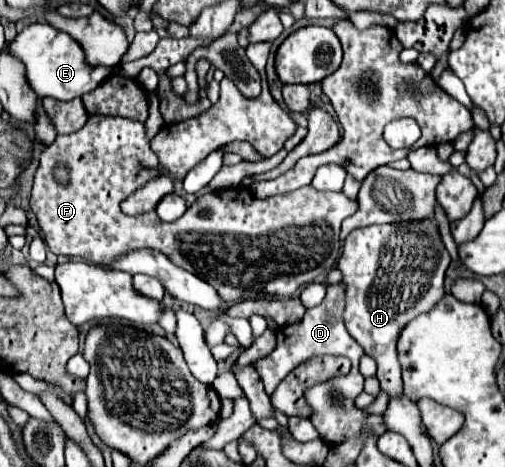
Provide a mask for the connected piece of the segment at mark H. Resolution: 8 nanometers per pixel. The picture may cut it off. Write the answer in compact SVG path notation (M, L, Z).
M433 219L423 221L405 221L405 223L387 223L387 225L369 225L355 229L347 235L343 243L343 253L337 261L337 267L343 271L345 291L345 327L361 343L365 353L377 361L377 379L381 383L381 391L389 395L389 399L399 399L403 395L401 383L401 367L395 355L395 343L399 331L407 321L415 319L421 313L427 313L441 297L443 297L443 279L445 271L451 263L451 257L441 241L437 223Z

